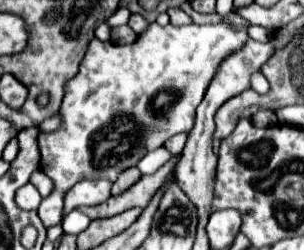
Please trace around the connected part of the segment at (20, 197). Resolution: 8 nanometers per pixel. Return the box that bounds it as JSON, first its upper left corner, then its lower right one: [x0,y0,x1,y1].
[16,183,42,211]

